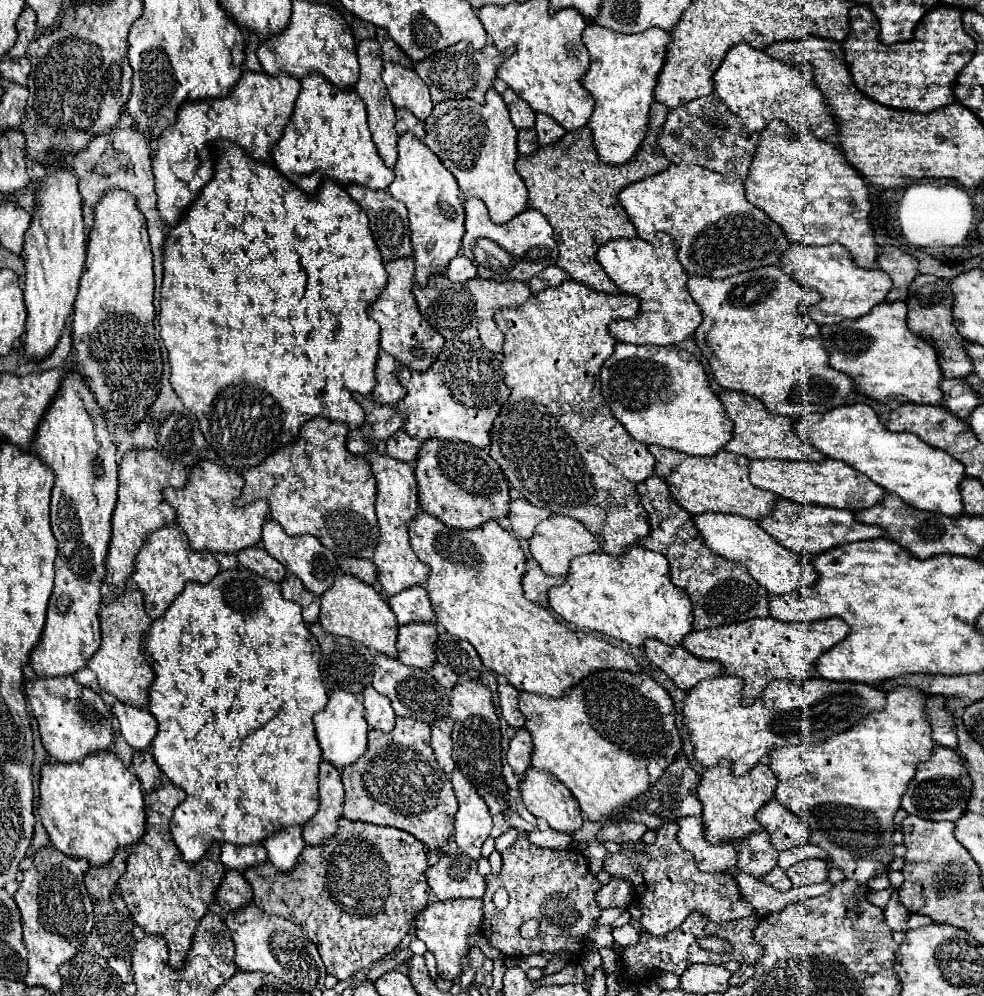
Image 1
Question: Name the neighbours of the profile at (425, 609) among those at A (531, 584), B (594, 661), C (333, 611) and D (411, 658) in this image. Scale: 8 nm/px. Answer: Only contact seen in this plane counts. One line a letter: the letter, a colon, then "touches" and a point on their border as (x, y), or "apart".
A: apart
B: touches (430, 602)
C: touches (392, 611)
D: touches (417, 621)

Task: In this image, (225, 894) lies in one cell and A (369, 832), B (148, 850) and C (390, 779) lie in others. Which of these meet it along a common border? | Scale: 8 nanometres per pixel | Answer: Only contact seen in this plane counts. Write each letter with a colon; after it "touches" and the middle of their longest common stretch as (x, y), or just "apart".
A: touches (249, 885)
B: touches (219, 884)
C: apart

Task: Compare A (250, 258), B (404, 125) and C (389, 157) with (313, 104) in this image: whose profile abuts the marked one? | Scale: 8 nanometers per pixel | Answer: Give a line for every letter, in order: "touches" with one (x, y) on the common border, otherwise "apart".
A: touches (299, 186)
B: apart
C: touches (370, 131)

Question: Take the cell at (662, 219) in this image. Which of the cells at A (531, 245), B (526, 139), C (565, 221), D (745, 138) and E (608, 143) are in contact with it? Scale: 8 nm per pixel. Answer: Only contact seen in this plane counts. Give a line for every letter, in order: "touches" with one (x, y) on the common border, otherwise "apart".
A: apart
B: apart
C: touches (628, 185)
D: touches (708, 169)
E: apart

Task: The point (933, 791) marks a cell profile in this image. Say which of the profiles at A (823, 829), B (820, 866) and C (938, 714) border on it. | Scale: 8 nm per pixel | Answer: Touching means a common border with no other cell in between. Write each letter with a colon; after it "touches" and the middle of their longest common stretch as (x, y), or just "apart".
A: touches (914, 775)
B: apart
C: touches (944, 747)

